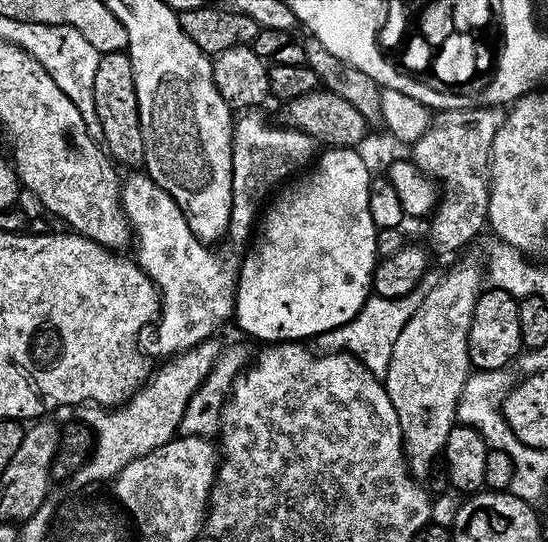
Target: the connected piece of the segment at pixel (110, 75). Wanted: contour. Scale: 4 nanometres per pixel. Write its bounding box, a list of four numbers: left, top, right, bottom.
[92,51,144,165]

